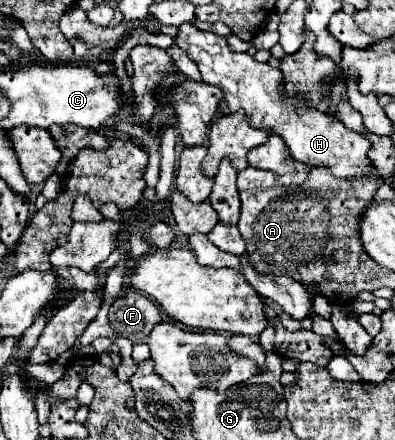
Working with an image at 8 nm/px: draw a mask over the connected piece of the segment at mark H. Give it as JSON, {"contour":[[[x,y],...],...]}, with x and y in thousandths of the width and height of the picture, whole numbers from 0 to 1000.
{"contour":[[[486,52],[461,57],[461,70],[451,75],[446,98],[501,148],[511,184],[547,193],[572,211],[582,252],[618,248],[623,275],[638,289],[699,298],[719,316],[724,334],[739,343],[734,352],[749,366],[765,366],[765,370],[795,375],[795,380],[815,380],[815,375],[835,380],[841,398],[861,402],[861,407],[952,398],[937,384],[937,361],[927,352],[927,343],[937,339],[932,316],[922,316],[901,298],[876,293],[841,261],[790,252],[790,248],[749,252],[744,243],[734,243],[714,230],[714,216],[704,211],[704,189],[714,184],[709,157],[694,157],[678,143],[658,143],[628,120],[587,116],[572,84],[552,84],[532,70],[506,70]]]}

